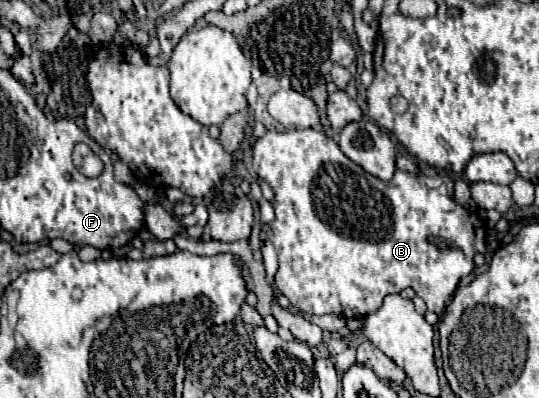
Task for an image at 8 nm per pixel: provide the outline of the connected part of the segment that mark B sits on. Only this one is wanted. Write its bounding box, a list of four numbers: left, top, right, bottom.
[253,129,485,319]

